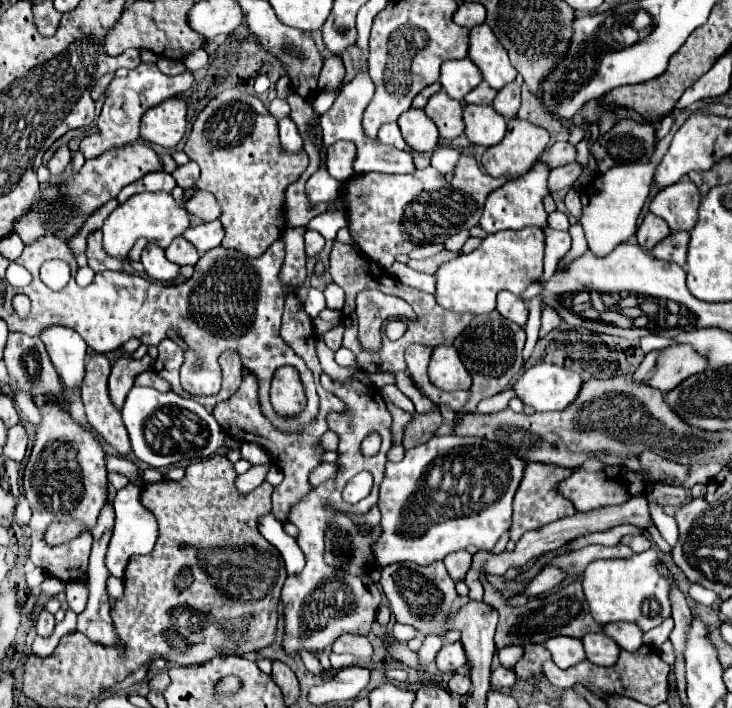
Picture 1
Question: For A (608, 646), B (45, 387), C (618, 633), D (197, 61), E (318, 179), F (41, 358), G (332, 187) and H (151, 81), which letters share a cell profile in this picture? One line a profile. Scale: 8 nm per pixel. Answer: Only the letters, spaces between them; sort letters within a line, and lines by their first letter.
A
B F
C
D
E G
H

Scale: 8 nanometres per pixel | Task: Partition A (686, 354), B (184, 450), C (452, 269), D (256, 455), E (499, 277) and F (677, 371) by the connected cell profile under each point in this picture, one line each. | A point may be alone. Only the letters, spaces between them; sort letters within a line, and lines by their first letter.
A F
B
C E
D

